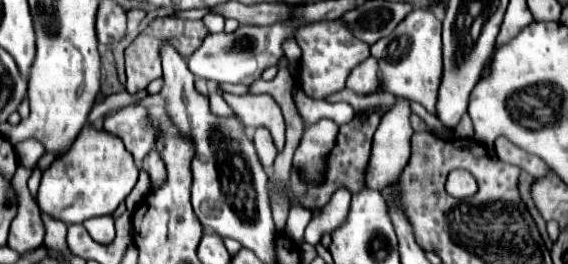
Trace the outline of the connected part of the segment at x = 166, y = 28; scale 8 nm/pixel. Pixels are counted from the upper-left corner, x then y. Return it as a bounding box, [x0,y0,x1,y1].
[125,18,207,94]

